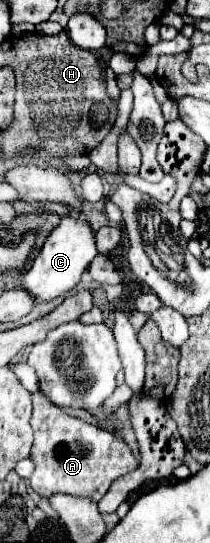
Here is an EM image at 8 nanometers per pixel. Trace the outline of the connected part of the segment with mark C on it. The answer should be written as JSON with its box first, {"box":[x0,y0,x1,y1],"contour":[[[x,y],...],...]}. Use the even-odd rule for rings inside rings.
{"box":[23,214,97,302],"contour":[[[83,214],[61,216],[59,226],[51,230],[51,234],[47,236],[47,240],[45,240],[39,256],[35,258],[33,266],[25,272],[23,288],[27,292],[31,292],[37,302],[57,298],[59,294],[65,294],[79,284],[83,270],[91,264],[91,260],[95,256],[97,256],[95,236],[93,236],[89,222],[83,218]]]}

